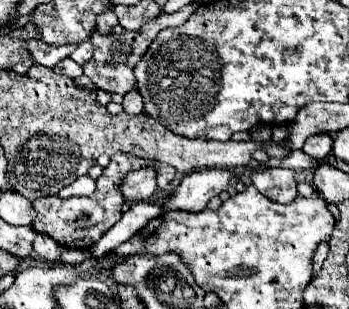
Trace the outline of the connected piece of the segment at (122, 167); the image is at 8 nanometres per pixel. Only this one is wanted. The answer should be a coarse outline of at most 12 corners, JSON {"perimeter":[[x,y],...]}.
{"perimeter":[[112,155],[90,197],[34,201],[32,227],[62,247],[90,249],[122,216],[122,179],[154,167],[158,189],[172,165]]}

